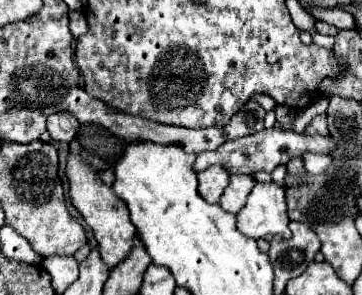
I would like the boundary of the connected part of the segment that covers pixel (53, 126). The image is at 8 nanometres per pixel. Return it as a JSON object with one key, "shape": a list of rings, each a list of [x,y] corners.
{"shape":[[[53,113],[47,117],[47,131],[53,141],[65,141],[65,143],[73,141],[79,127],[81,127],[81,123],[73,115]]]}

